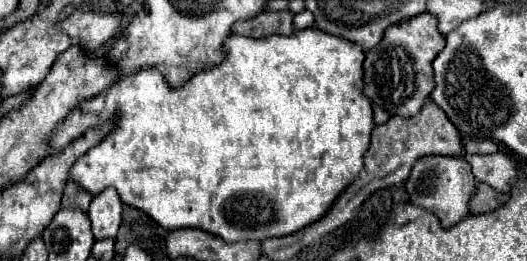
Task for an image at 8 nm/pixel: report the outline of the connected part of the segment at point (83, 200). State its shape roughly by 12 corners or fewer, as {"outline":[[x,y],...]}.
{"outline":[[67,182],[63,208],[79,208],[87,212],[91,194]]}

